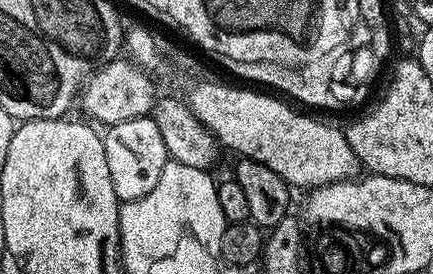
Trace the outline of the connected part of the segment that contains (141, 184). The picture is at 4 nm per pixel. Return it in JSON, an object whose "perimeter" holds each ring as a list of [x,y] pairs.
{"perimeter":[[[152,115],[108,125],[104,129],[103,139],[107,167],[111,173],[111,186],[115,186],[118,201],[138,200],[151,194],[151,190],[155,190],[155,182],[159,182],[159,174],[163,174],[163,166],[170,162],[169,151]]]}

